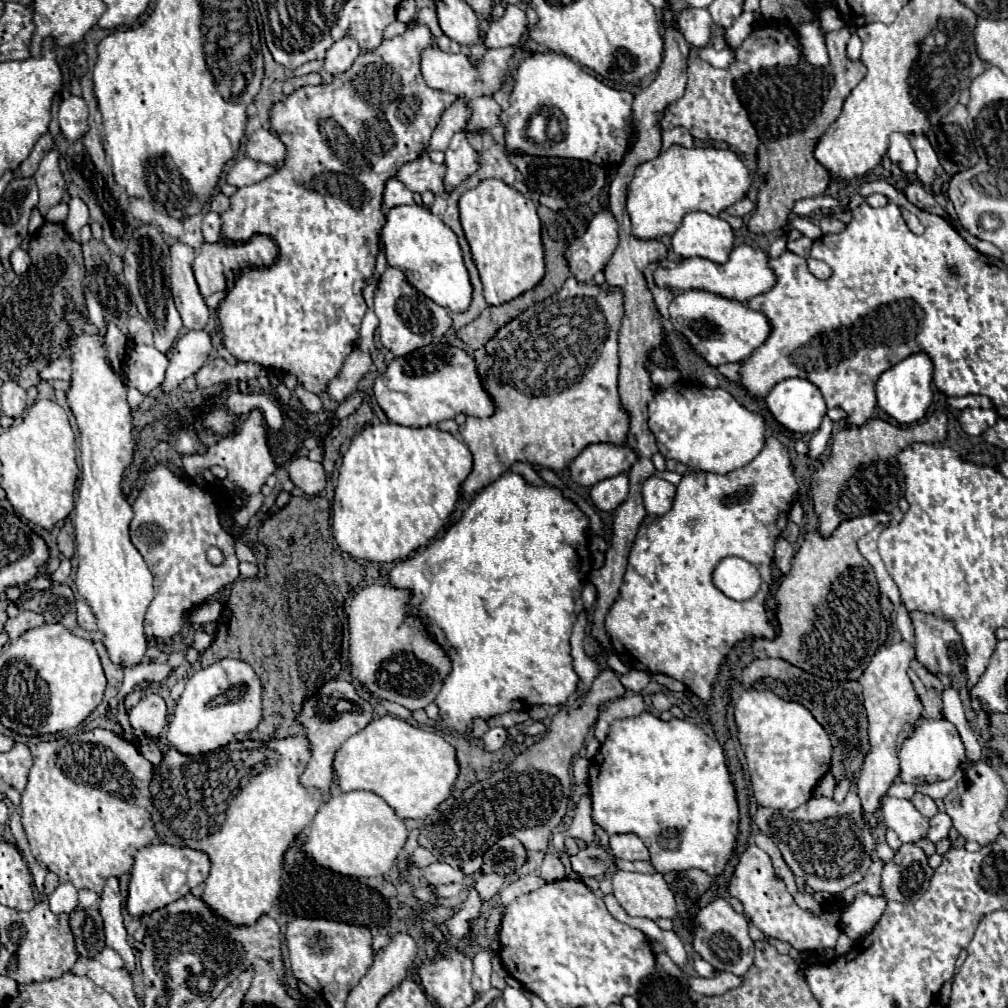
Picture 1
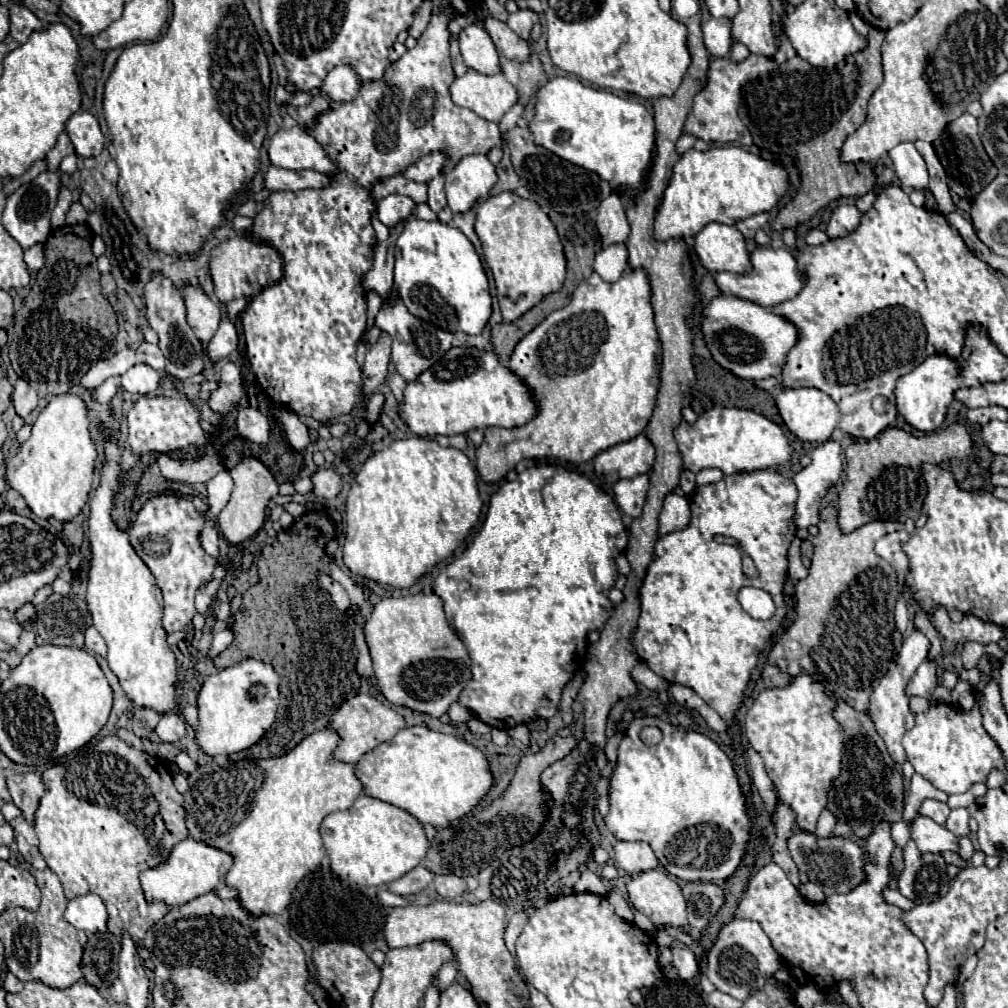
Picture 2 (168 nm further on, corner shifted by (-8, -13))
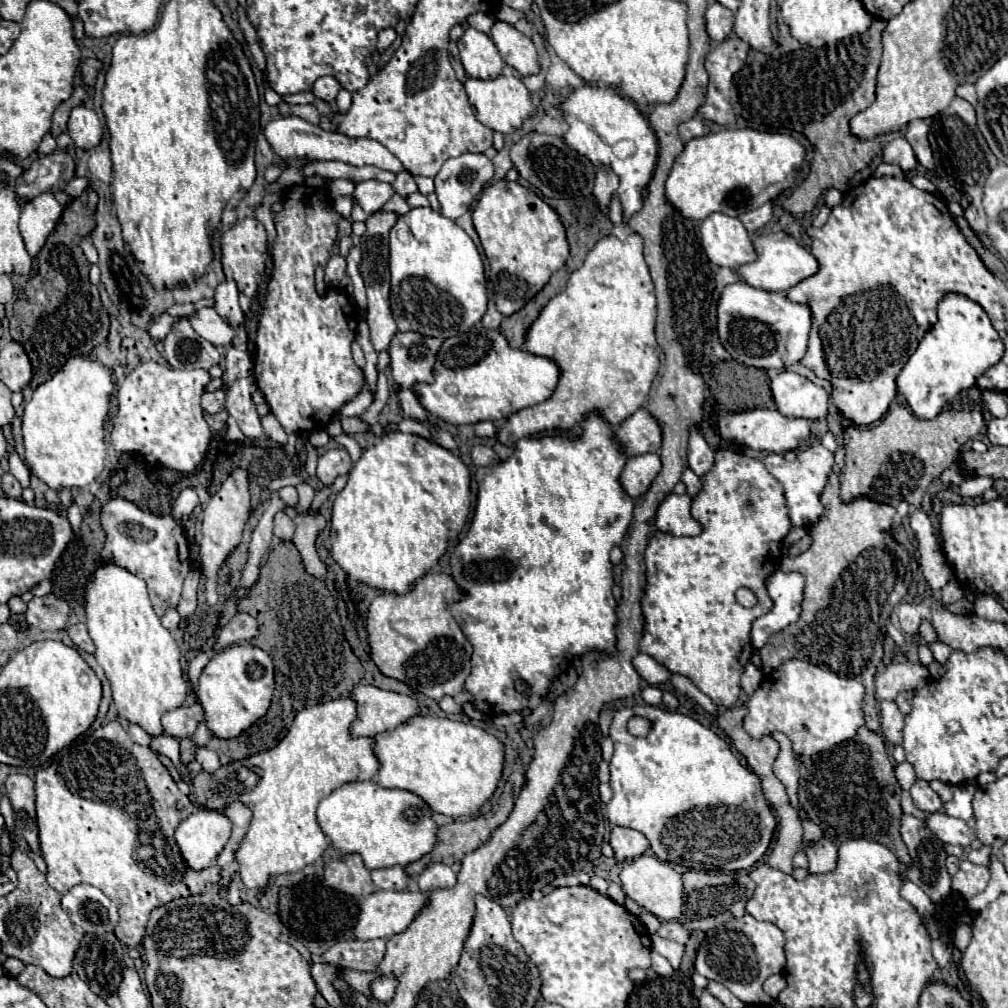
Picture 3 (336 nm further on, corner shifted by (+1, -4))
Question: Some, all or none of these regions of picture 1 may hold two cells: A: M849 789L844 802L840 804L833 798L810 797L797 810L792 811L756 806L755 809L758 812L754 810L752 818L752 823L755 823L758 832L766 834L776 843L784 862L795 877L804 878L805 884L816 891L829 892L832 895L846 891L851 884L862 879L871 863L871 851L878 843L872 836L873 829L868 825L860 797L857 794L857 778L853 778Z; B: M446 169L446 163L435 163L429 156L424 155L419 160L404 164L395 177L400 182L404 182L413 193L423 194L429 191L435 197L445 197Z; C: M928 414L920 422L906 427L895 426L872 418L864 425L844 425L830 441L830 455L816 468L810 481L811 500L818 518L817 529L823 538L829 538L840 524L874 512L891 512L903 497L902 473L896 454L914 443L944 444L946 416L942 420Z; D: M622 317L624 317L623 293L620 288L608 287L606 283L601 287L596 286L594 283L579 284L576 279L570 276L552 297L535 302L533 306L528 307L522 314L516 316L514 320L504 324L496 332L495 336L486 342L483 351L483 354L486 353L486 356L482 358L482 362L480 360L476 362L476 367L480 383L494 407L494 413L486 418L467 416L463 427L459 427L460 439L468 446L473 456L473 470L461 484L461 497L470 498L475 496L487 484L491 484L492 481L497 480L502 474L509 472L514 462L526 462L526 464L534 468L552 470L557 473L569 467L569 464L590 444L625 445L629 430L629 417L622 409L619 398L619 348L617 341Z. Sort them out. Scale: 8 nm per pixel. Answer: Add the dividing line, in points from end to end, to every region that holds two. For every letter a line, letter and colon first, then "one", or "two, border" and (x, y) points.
A: one
B: one
C: one
D: one

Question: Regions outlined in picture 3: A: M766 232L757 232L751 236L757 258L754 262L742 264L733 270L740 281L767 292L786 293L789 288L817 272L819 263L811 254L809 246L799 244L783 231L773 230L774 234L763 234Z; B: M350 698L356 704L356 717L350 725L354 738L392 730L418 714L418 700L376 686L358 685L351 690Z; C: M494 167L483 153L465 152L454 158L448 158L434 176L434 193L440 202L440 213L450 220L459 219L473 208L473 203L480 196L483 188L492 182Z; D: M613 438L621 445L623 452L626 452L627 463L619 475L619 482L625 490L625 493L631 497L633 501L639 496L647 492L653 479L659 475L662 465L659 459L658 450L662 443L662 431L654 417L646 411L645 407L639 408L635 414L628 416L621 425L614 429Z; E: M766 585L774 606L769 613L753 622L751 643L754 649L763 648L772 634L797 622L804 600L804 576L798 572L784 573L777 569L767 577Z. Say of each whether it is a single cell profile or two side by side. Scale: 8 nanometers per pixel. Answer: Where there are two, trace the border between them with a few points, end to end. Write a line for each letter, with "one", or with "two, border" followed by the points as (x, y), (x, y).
A: one
B: one
C: one
D: two, border (657, 453), (648, 452), (627, 457)
E: one

